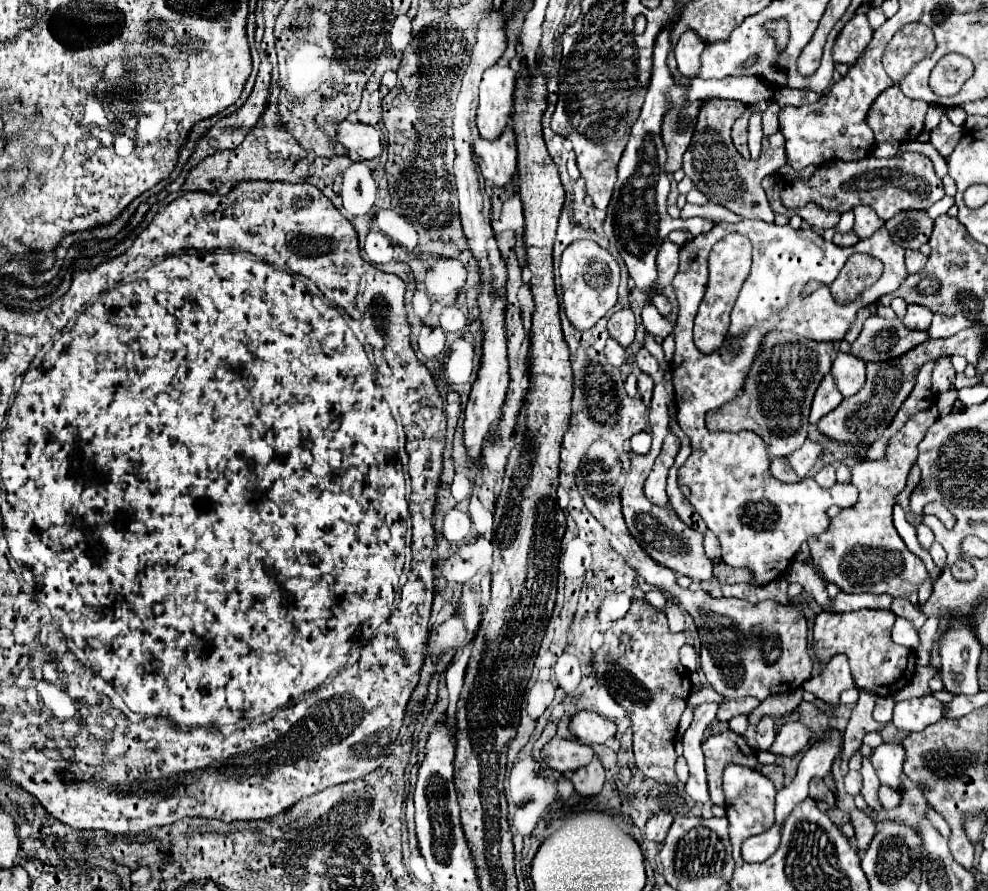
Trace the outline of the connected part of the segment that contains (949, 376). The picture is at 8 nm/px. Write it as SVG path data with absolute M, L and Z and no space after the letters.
M941 357L935 367L933 367L933 375L931 375L931 391L935 393L943 393L951 387L955 379L955 369L951 367L951 361Z

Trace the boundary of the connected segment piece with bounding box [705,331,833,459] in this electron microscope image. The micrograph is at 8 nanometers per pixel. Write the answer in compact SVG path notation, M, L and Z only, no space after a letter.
M771 331L761 343L761 349L751 365L743 391L719 411L709 411L705 417L709 431L743 431L751 429L767 443L771 459L787 457L797 451L809 425L809 407L821 379L831 371L833 343L817 343L799 339L791 331Z

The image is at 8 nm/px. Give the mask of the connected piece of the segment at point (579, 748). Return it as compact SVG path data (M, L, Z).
M553 737L541 751L541 759L561 773L573 773L579 767L585 767L595 757L589 745L579 741L569 741L563 737Z

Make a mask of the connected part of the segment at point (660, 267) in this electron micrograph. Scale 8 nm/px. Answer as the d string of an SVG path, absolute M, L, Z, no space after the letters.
M669 239L663 241L663 247L659 247L659 259L657 259L657 271L659 271L659 279L657 285L663 289L663 295L671 301L673 305L673 313L671 313L671 321L675 323L677 319L677 301L675 301L675 293L671 287L673 277L677 275L677 267L679 267L679 245L671 243Z

